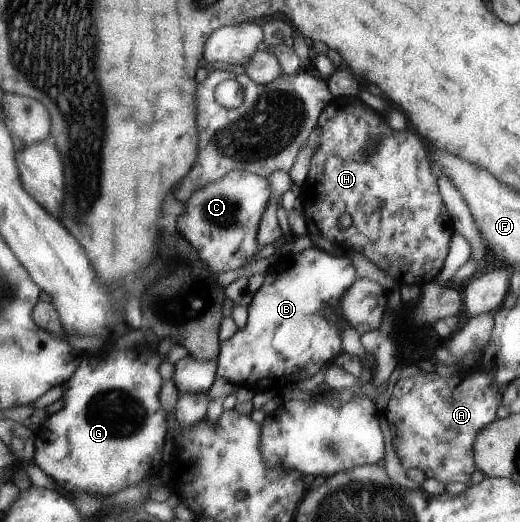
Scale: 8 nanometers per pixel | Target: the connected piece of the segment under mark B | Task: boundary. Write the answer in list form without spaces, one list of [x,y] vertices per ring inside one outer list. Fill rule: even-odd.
[[[312,246],[303,252],[292,253],[286,250],[265,273],[263,285],[254,292],[252,301],[248,304],[248,319],[244,328],[228,340],[221,341],[221,354],[217,358],[216,374],[226,378],[236,388],[247,387],[258,392],[281,392],[285,386],[294,385],[299,380],[311,378],[329,362],[333,362],[342,351],[340,330],[322,311],[333,306],[339,312],[339,302],[358,275],[350,264],[348,257],[338,257]]]

